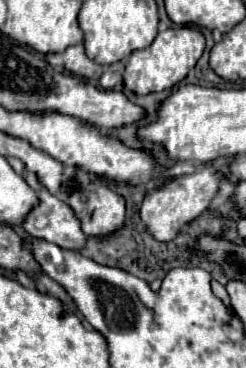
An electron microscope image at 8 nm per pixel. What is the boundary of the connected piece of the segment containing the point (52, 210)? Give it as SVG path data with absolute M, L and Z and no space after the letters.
M39 188L39 204L25 216L21 226L33 236L57 244L61 248L79 250L85 246L85 234L73 210L59 196Z

